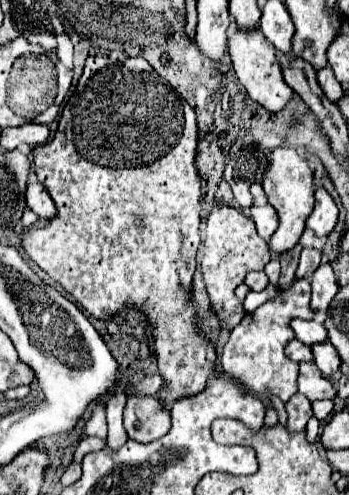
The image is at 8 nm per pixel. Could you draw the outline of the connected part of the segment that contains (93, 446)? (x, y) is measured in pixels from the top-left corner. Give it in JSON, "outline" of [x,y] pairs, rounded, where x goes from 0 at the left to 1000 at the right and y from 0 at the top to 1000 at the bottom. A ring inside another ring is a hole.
{"outline":[[[241,885],[241,889],[229,889],[229,897],[223,897],[223,905],[218,905],[218,913],[212,913],[212,933],[235,933],[235,925],[252,917],[252,913],[264,913],[264,909],[287,909],[287,905],[298,905],[298,889],[287,889],[287,885]]]}

